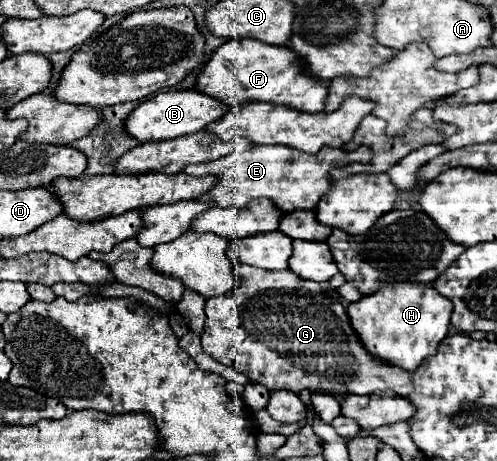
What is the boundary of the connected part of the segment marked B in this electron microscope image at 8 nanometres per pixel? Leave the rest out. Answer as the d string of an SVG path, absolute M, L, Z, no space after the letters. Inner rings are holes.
M188 89L188 91L166 91L166 93L158 93L156 97L140 103L126 117L124 131L130 137L140 139L140 143L166 141L166 139L172 139L172 137L180 137L180 135L188 135L188 133L196 133L196 131L204 129L208 123L216 121L228 109L230 107L226 103L220 103L218 99L212 99L212 97L208 97L204 93L198 93L194 89Z

